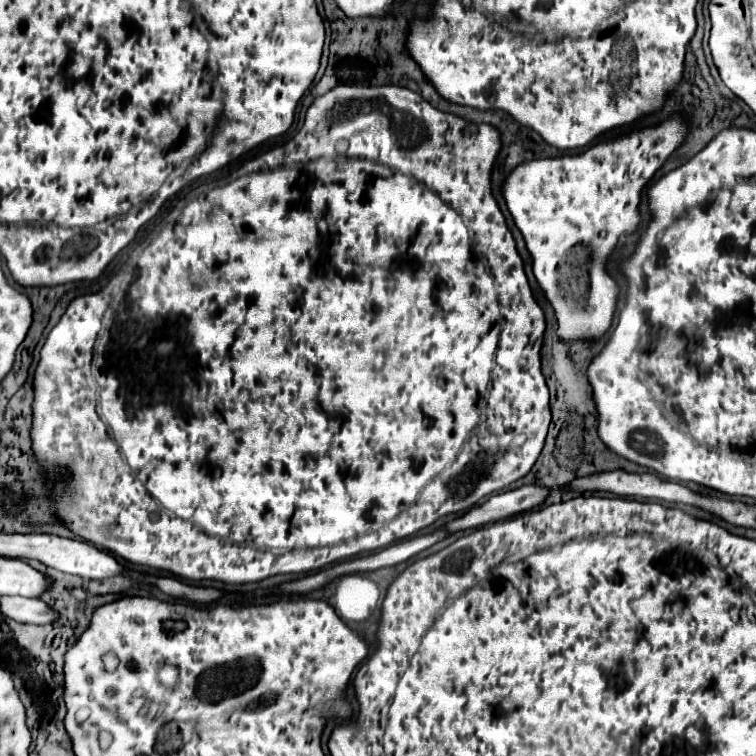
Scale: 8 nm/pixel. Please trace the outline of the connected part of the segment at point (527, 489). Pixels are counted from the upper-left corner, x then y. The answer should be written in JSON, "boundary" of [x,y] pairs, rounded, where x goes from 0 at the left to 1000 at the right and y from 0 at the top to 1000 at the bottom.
{"boundary":[[[692,642],[679,649],[668,649],[660,655],[652,655],[639,668],[623,673],[612,684],[591,692],[597,705],[615,702],[615,700],[634,700],[644,692],[655,692],[671,684],[679,684],[684,679],[700,676],[713,671],[724,657],[729,655],[729,647],[721,642]]]}

